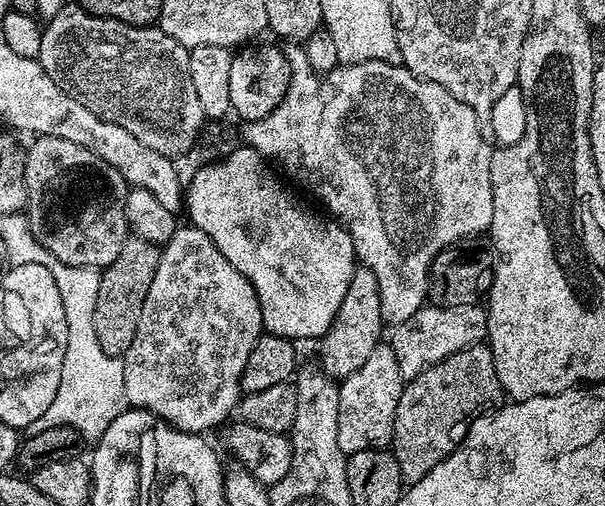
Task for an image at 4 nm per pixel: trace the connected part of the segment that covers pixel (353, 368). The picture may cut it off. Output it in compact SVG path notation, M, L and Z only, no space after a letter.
M358 265L351 276L351 284L347 284L347 296L343 296L343 304L339 304L339 312L335 312L331 328L320 339L321 369L334 380L343 380L359 372L359 368L367 364L371 352L382 345L381 330L383 331L383 323L379 304L379 280L375 280L375 272Z

